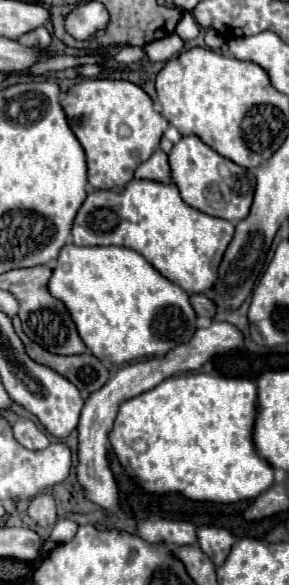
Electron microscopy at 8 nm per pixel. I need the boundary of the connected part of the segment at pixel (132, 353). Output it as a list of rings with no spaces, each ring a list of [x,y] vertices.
[[[65,245],[57,257],[49,293],[65,301],[87,349],[113,365],[163,357],[197,331],[189,295],[133,249]]]

